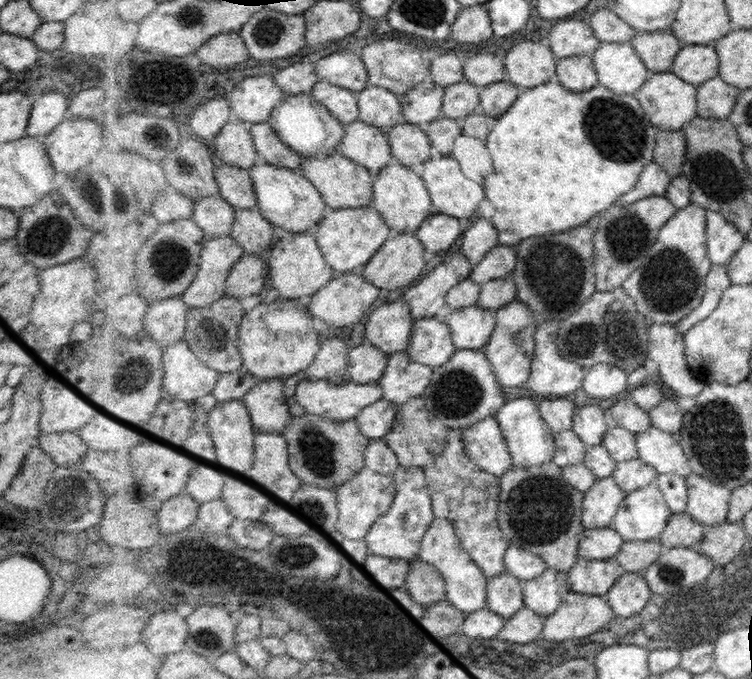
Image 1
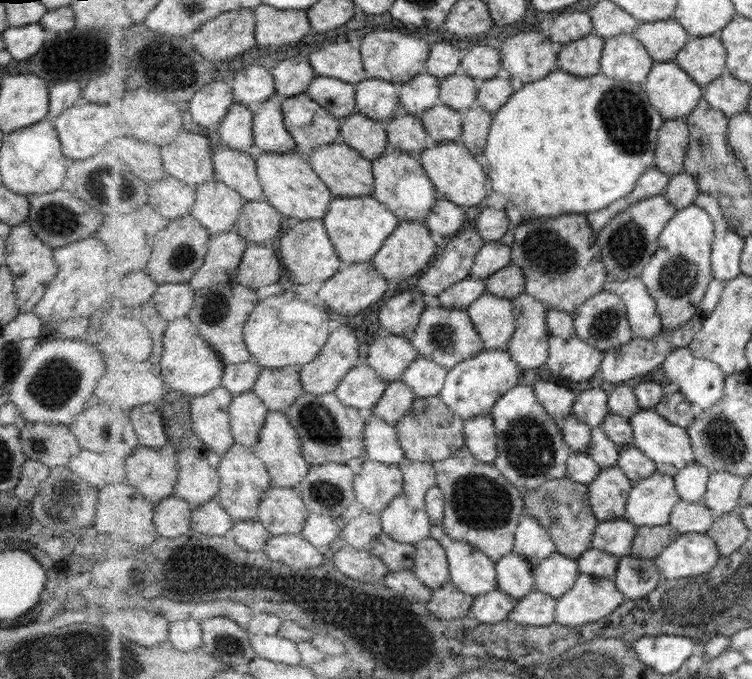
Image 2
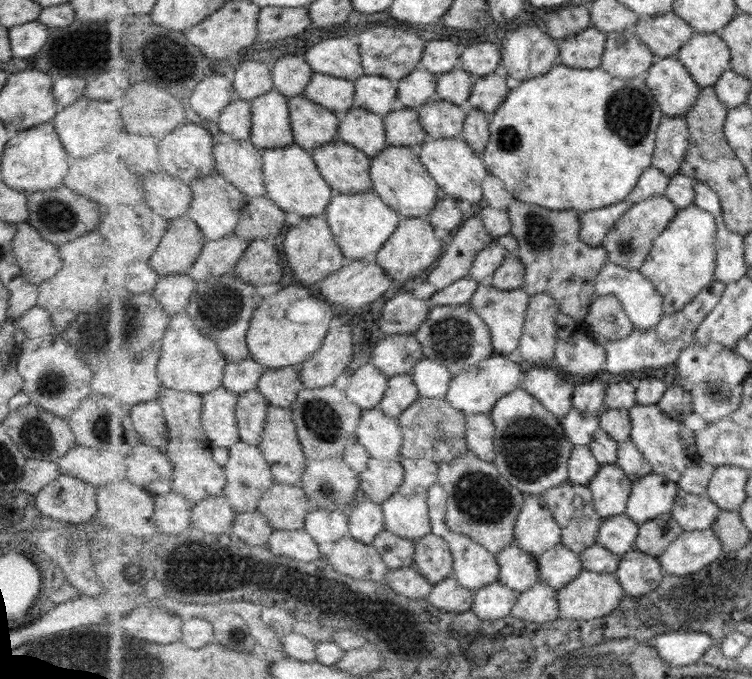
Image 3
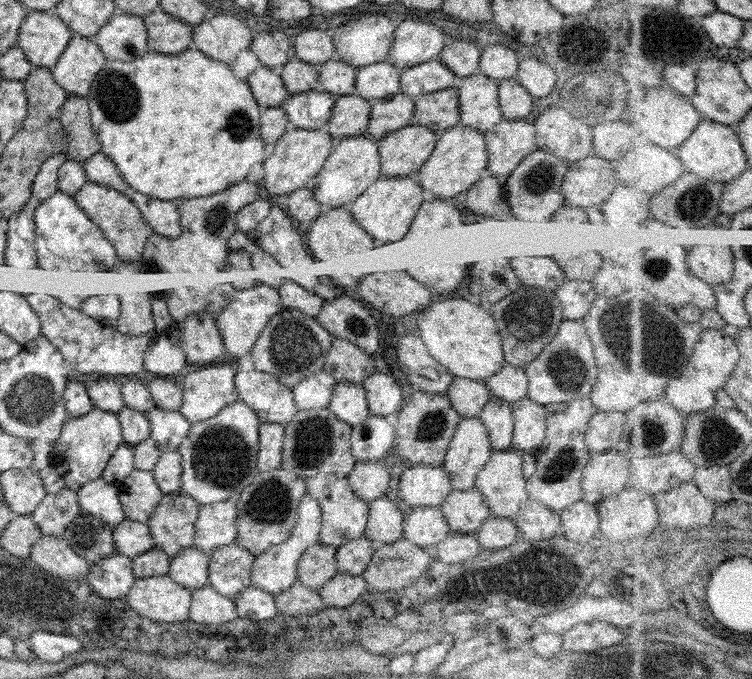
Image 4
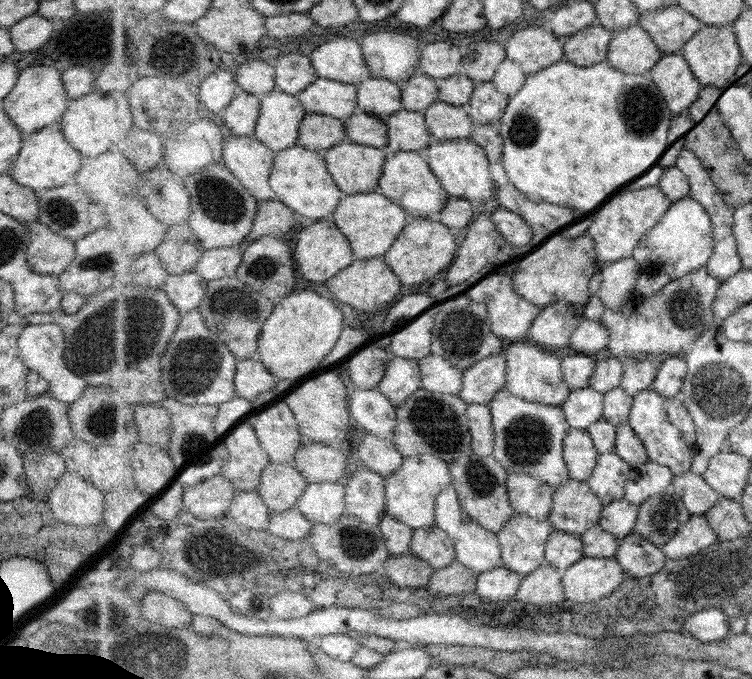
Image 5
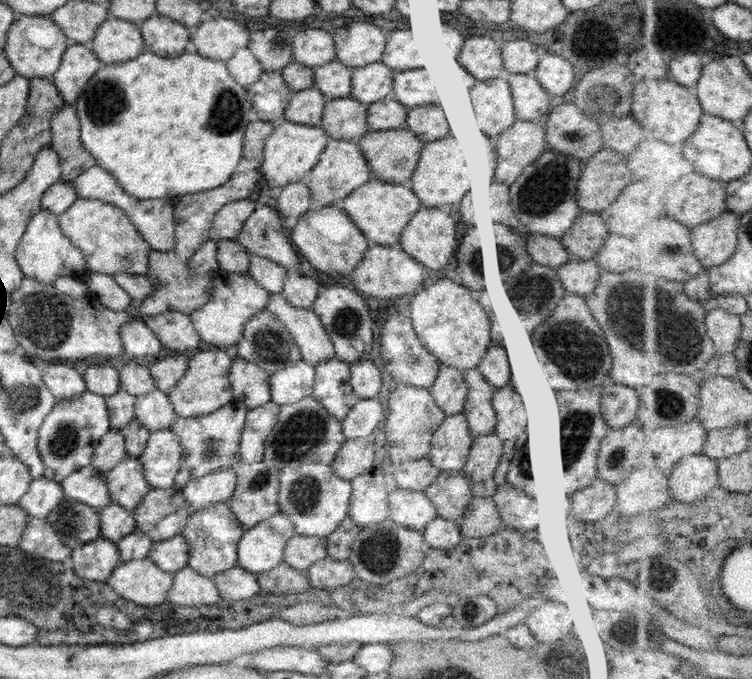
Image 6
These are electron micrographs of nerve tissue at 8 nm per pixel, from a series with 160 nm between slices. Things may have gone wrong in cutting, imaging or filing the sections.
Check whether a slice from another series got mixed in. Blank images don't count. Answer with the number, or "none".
none

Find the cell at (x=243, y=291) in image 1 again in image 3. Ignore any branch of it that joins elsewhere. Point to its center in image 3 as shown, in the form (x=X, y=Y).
(x=261, y=266)

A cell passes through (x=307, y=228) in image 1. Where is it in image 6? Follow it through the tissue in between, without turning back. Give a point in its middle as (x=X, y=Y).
(x=446, y=168)

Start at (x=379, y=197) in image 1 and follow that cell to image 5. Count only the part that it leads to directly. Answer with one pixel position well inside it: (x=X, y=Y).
(x=407, y=179)

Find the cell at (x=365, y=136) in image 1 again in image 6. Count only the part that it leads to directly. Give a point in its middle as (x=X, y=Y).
(x=387, y=114)

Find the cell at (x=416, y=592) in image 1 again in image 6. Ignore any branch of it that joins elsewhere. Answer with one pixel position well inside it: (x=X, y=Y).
(x=299, y=552)

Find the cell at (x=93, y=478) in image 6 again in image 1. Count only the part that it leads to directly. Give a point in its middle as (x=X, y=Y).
(x=644, y=514)

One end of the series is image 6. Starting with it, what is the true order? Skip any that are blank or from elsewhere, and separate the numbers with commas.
6, 5, 4, 3, 2, 1

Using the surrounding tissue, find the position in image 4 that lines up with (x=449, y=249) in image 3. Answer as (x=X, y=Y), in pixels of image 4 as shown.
(x=302, y=246)

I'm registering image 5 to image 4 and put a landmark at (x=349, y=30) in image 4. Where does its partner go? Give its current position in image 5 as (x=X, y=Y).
(x=410, y=48)

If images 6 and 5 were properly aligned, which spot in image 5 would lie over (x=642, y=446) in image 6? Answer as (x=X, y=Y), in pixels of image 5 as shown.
(x=129, y=459)

